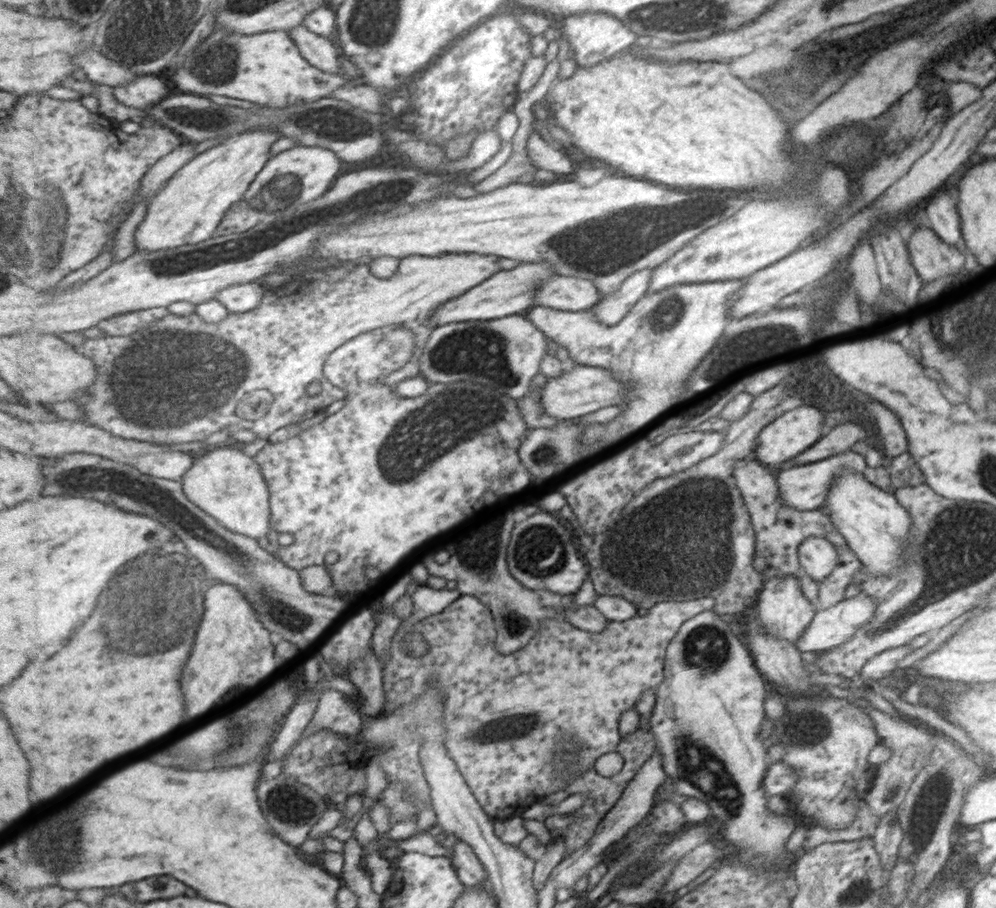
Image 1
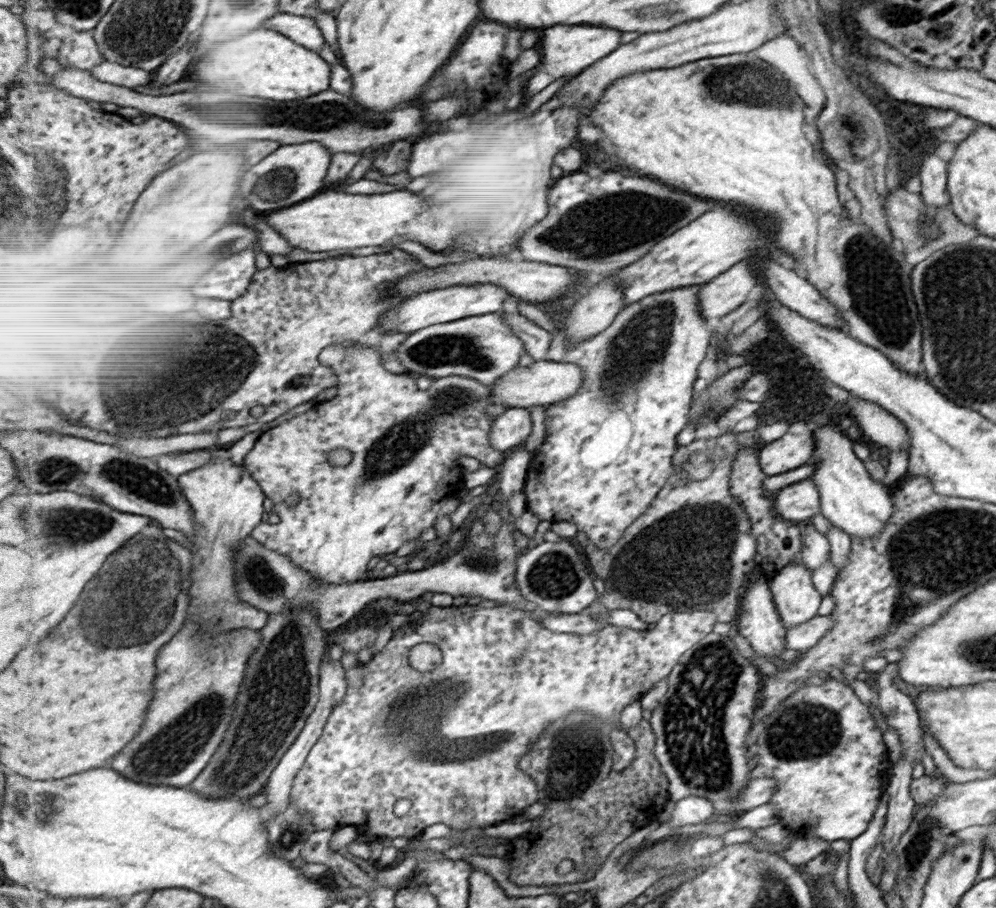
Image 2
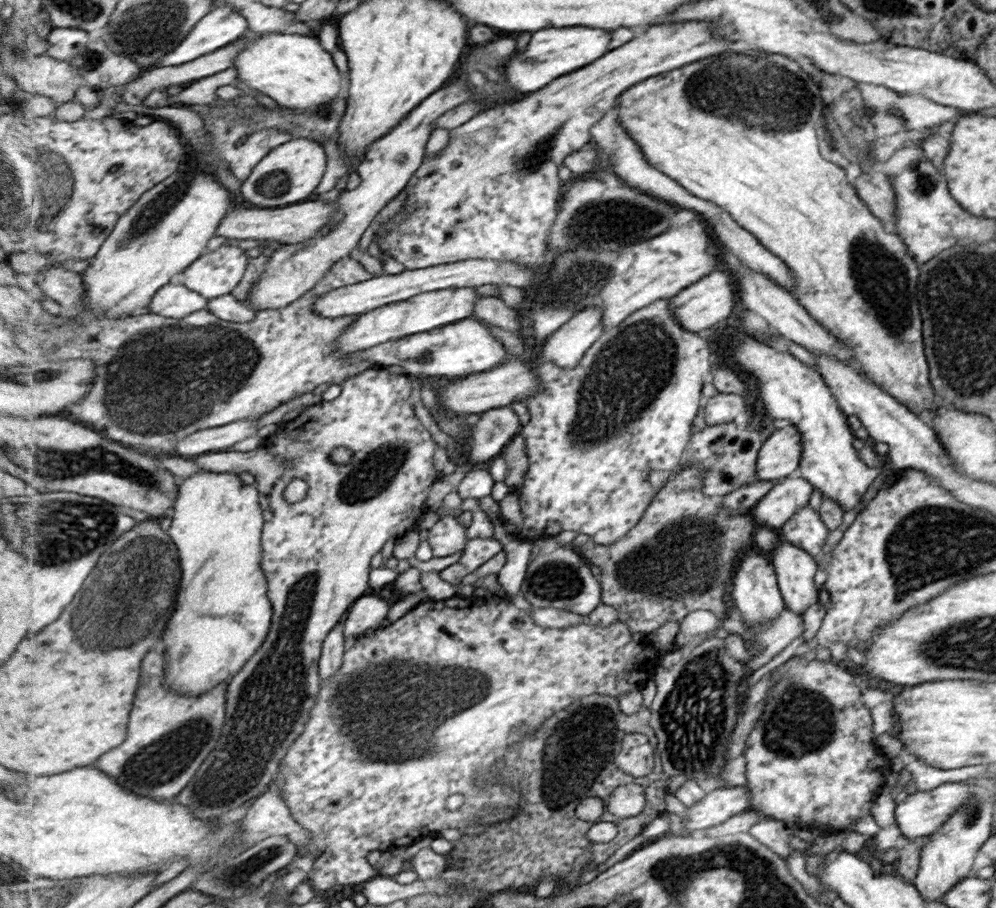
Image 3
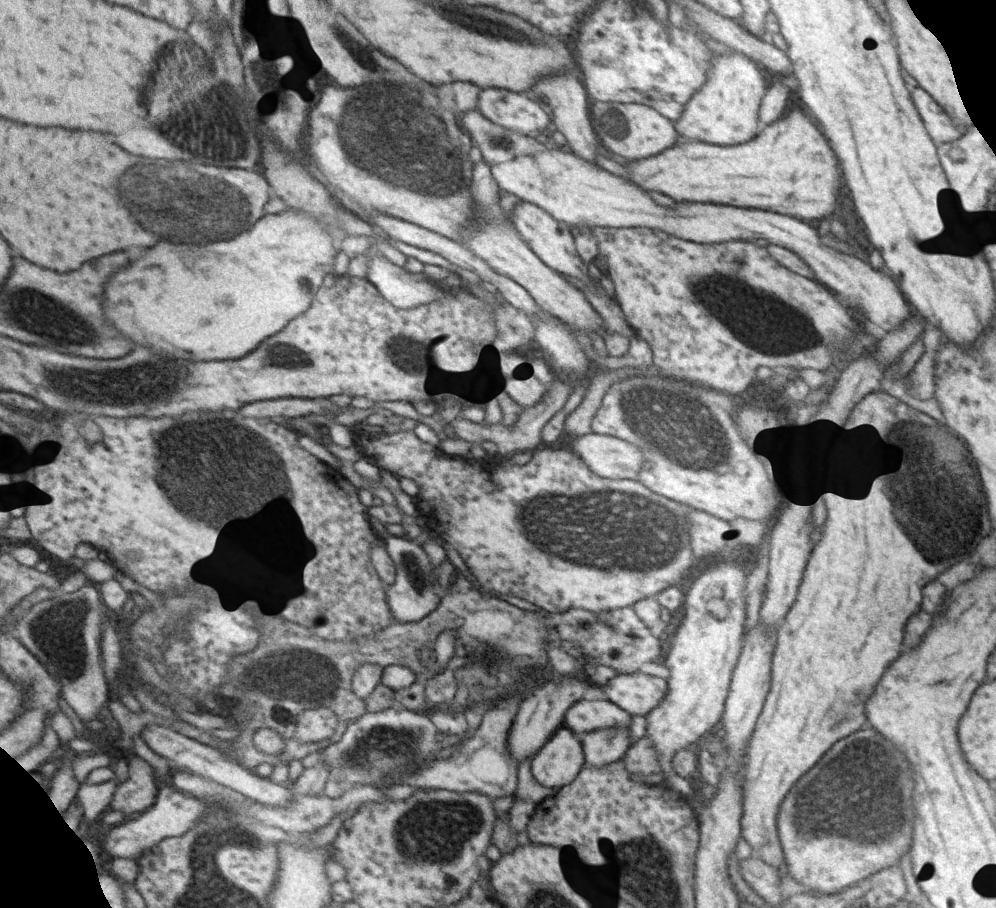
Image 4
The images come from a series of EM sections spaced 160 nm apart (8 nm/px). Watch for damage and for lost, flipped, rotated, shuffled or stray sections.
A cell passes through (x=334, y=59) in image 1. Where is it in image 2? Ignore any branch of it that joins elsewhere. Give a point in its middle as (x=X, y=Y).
(x=305, y=31)

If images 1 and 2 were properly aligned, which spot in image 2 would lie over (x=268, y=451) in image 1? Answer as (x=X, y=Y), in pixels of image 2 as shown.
(x=262, y=441)

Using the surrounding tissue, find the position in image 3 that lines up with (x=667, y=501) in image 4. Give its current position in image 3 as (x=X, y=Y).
(x=625, y=333)

